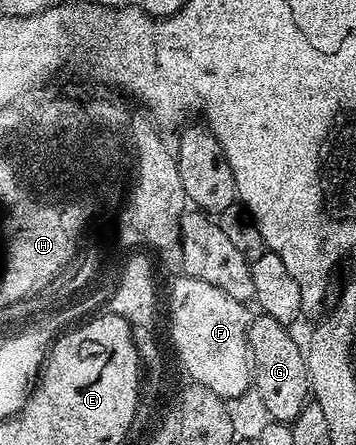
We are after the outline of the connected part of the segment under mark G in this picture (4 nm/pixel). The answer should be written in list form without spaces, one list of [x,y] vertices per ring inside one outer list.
[[[258,313],[251,318],[250,328],[246,334],[246,345],[250,348],[250,361],[252,364],[252,387],[260,393],[264,405],[268,409],[271,420],[276,423],[291,424],[296,417],[300,417],[300,409],[311,398],[310,378],[306,368],[306,357],[300,343],[290,336],[291,328],[287,324],[276,321],[276,317]]]

